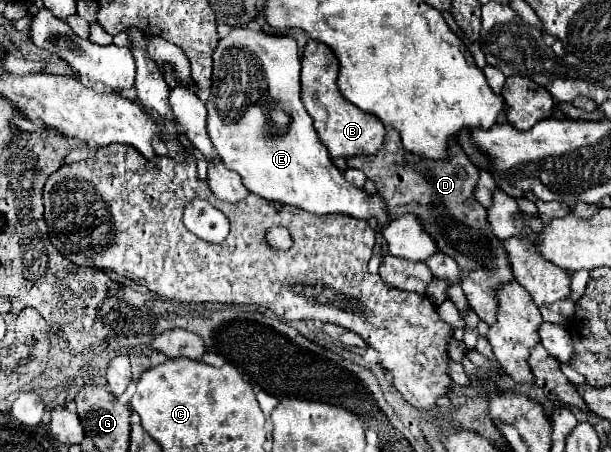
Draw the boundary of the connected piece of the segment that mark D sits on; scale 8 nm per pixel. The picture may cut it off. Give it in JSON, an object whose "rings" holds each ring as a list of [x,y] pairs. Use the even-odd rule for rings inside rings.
{"rings":[[[389,130],[385,144],[377,154],[347,158],[351,168],[359,168],[377,186],[385,198],[391,218],[415,214],[425,230],[437,240],[441,252],[449,254],[461,270],[461,288],[467,294],[473,312],[493,326],[497,322],[497,288],[513,280],[509,256],[503,242],[493,234],[487,222],[487,210],[473,198],[473,188],[479,180],[479,168],[467,158],[461,146],[449,148],[447,160],[425,160],[403,150],[397,130]]]}

